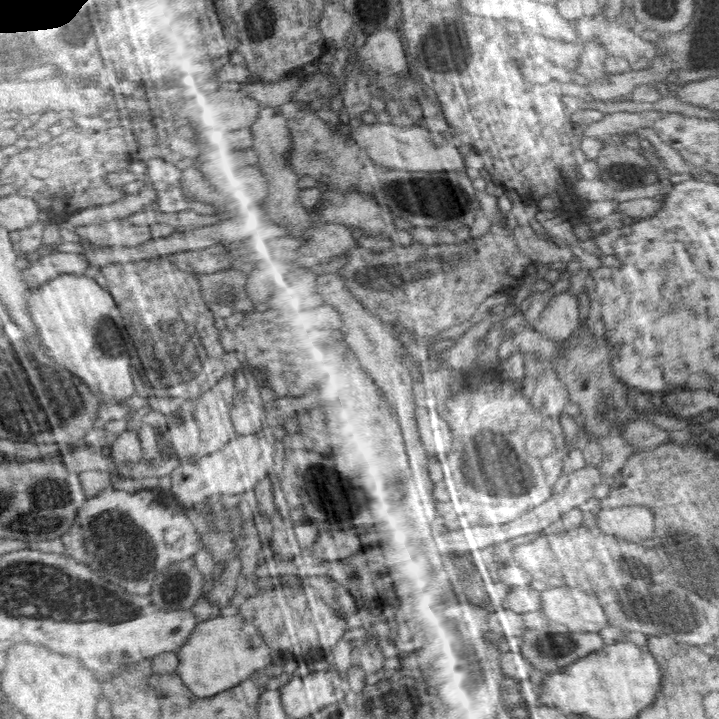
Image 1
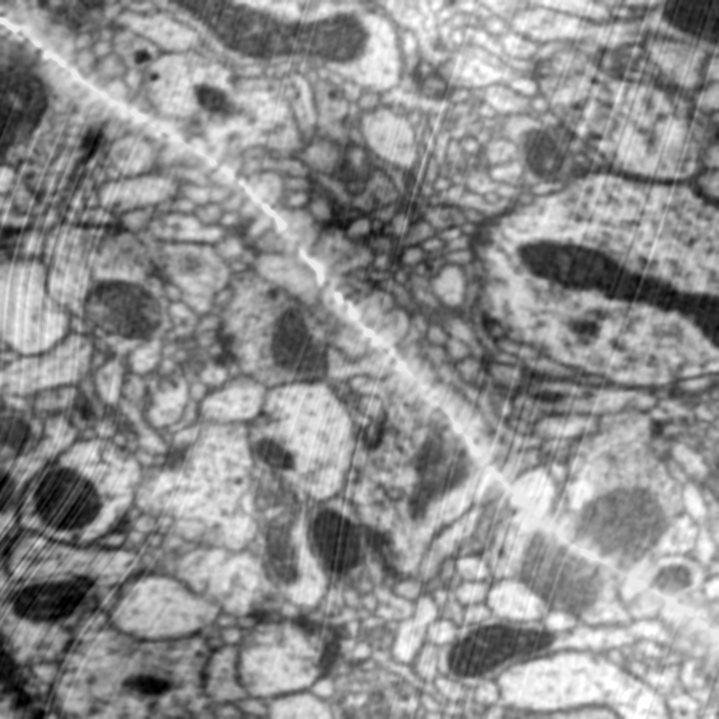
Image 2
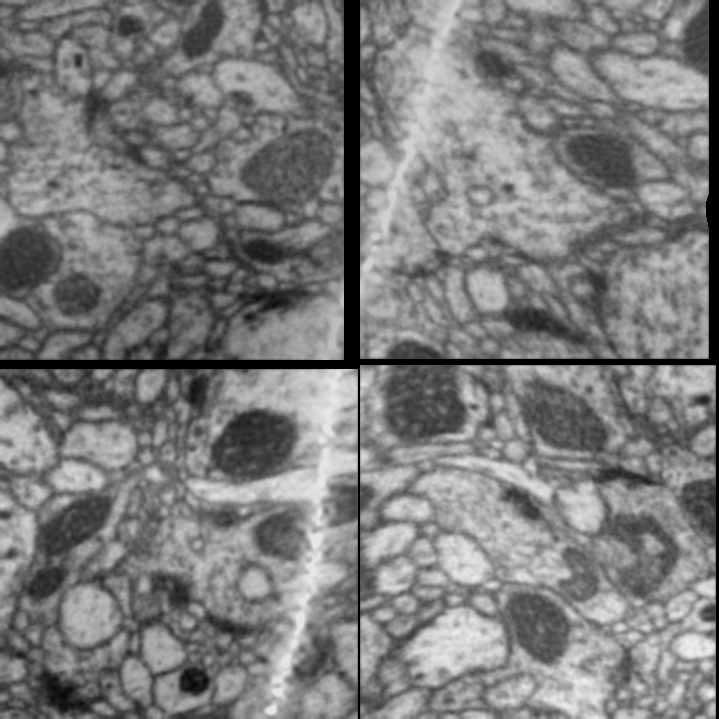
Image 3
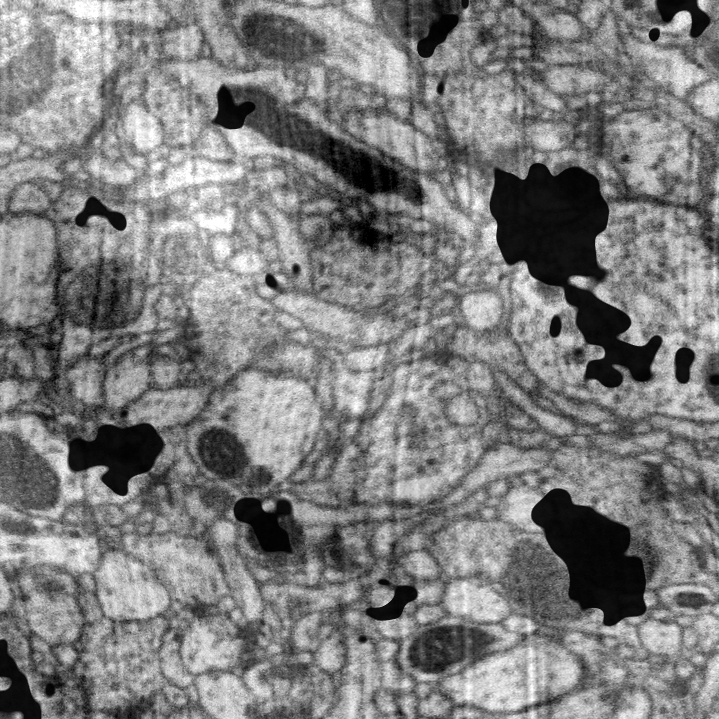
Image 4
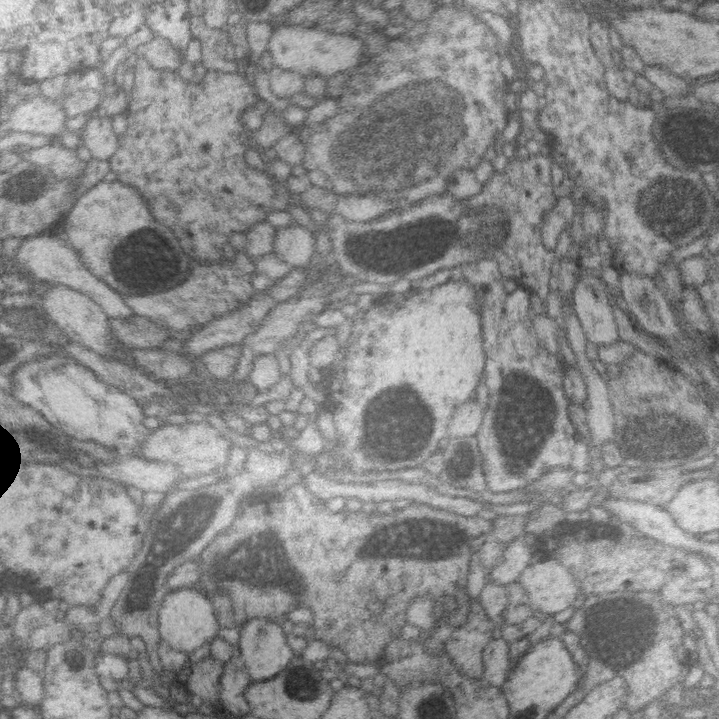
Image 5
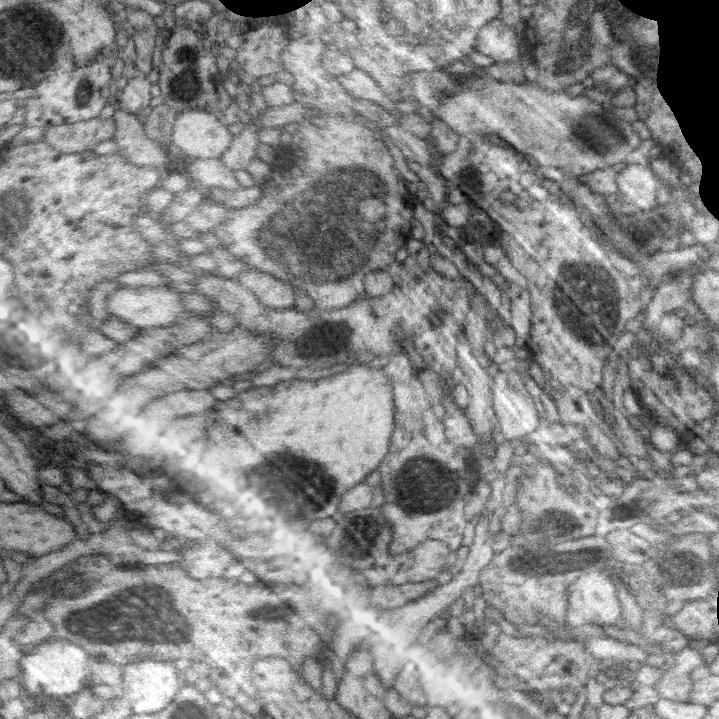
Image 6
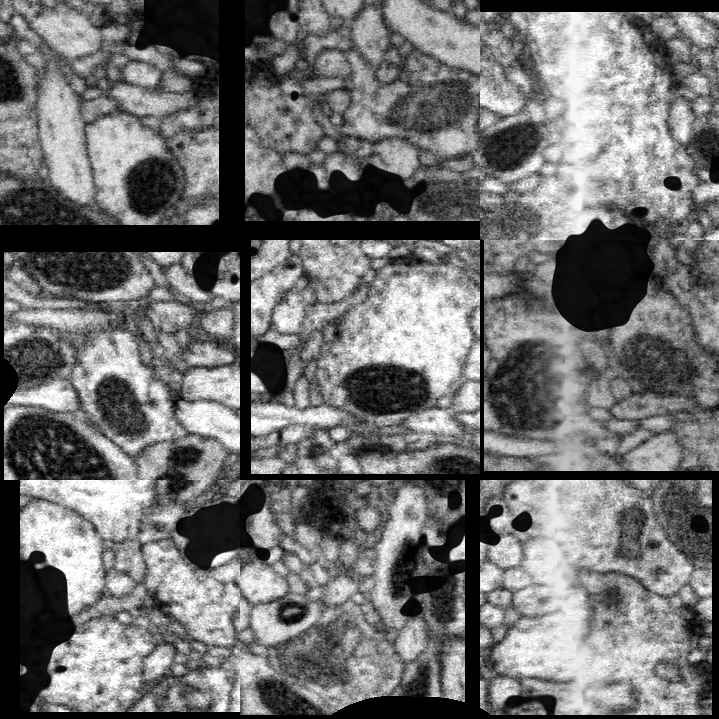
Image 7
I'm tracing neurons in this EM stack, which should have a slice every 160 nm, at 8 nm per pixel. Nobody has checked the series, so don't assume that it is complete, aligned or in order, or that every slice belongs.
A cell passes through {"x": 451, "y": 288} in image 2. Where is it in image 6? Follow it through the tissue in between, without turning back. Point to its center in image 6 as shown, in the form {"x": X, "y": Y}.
{"x": 517, "y": 414}

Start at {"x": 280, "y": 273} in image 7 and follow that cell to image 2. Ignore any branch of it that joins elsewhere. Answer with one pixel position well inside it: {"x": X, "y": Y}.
{"x": 167, "y": 407}

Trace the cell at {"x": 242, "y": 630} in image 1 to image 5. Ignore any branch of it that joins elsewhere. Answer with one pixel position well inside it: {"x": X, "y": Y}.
{"x": 184, "y": 621}

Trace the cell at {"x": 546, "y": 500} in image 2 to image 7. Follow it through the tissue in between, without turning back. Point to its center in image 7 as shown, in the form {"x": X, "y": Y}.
{"x": 654, "y": 460}

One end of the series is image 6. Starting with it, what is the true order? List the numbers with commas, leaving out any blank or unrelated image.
6, 5, 3, 7, 1, 4, 2

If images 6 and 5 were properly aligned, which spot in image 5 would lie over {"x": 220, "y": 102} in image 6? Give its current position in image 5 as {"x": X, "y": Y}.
{"x": 308, "y": 6}

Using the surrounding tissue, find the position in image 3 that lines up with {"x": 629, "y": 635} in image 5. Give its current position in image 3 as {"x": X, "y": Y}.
{"x": 545, "y": 629}

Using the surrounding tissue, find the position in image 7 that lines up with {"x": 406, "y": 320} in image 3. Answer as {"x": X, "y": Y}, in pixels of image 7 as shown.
{"x": 535, "y": 304}

